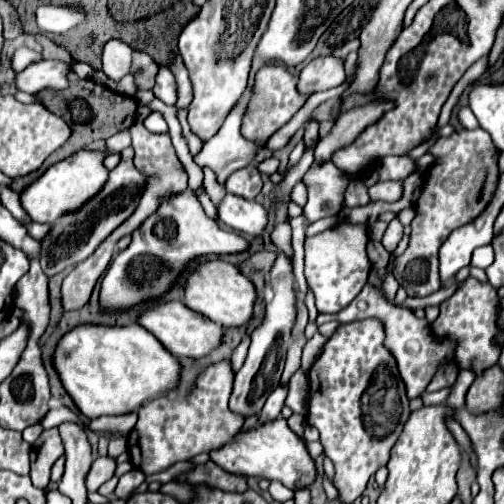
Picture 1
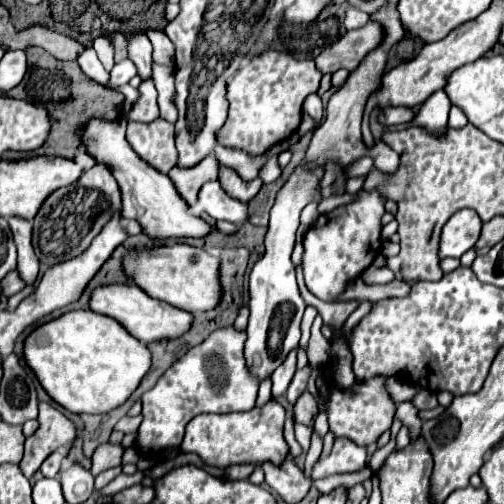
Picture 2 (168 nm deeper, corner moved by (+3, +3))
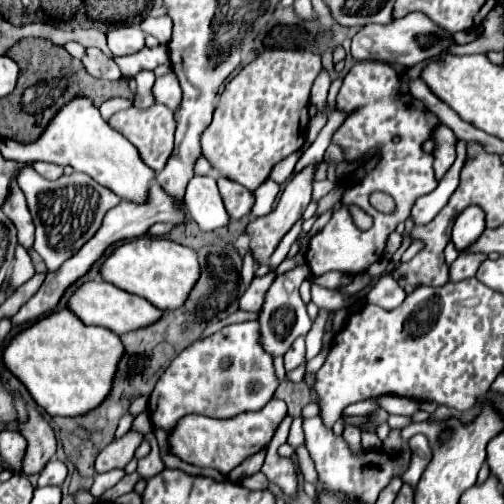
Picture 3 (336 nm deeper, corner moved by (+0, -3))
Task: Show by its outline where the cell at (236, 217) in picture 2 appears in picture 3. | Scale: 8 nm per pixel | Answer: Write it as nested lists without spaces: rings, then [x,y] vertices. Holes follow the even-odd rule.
[[[193,176],[187,184],[185,206],[201,230],[215,230],[229,224],[217,180],[213,176]]]

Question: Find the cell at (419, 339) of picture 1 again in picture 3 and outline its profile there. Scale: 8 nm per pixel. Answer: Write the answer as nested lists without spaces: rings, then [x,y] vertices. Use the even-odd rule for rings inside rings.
[[[423,434],[413,436],[413,438],[409,440],[409,446],[411,446],[411,450],[413,450],[413,462],[411,462],[409,470],[403,474],[403,482],[415,488],[433,454],[431,454],[429,442],[427,442],[427,438],[425,438]]]

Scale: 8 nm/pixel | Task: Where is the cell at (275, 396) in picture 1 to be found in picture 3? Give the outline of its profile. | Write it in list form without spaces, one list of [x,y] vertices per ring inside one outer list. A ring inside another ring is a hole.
[[[299,336],[285,354],[285,370],[293,370],[305,362],[305,336]]]

